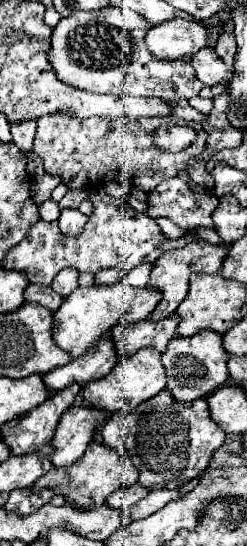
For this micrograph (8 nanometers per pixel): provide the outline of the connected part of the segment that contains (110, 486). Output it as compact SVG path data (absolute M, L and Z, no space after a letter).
M90 443L84 457L76 461L76 465L56 469L52 467L50 473L40 477L36 481L34 489L52 489L56 495L62 495L66 503L70 503L76 509L94 509L98 505L104 505L106 497L122 487L128 487L138 481L138 469L132 465L130 459L118 455L112 447L104 443Z

